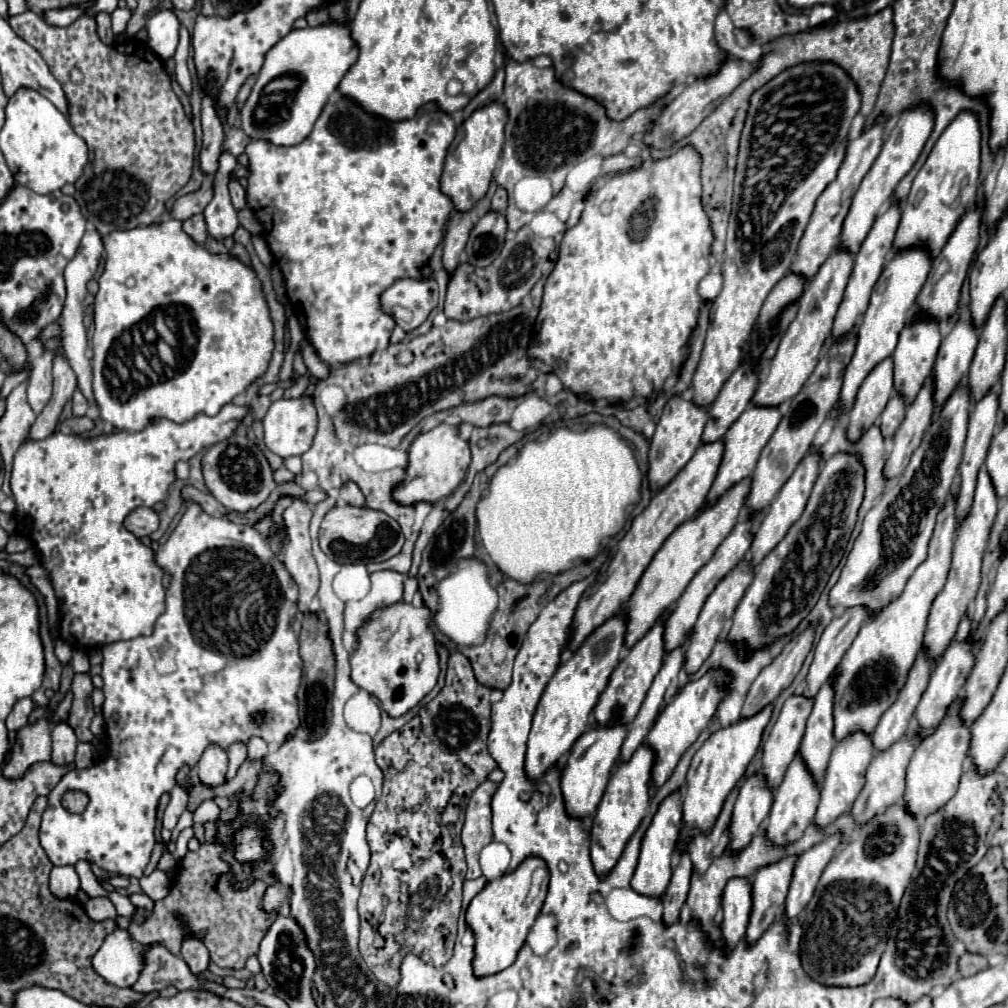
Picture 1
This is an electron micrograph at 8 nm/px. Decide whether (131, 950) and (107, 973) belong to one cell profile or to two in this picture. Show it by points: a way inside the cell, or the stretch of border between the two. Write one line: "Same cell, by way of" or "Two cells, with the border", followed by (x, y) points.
Same cell, by way of (122, 965)

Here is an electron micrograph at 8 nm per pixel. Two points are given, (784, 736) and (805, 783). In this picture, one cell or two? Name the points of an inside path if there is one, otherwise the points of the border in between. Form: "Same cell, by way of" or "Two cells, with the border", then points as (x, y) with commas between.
Two cells, with the border (773, 792), (777, 790), (780, 783), (784, 780), (787, 768), (798, 754)

